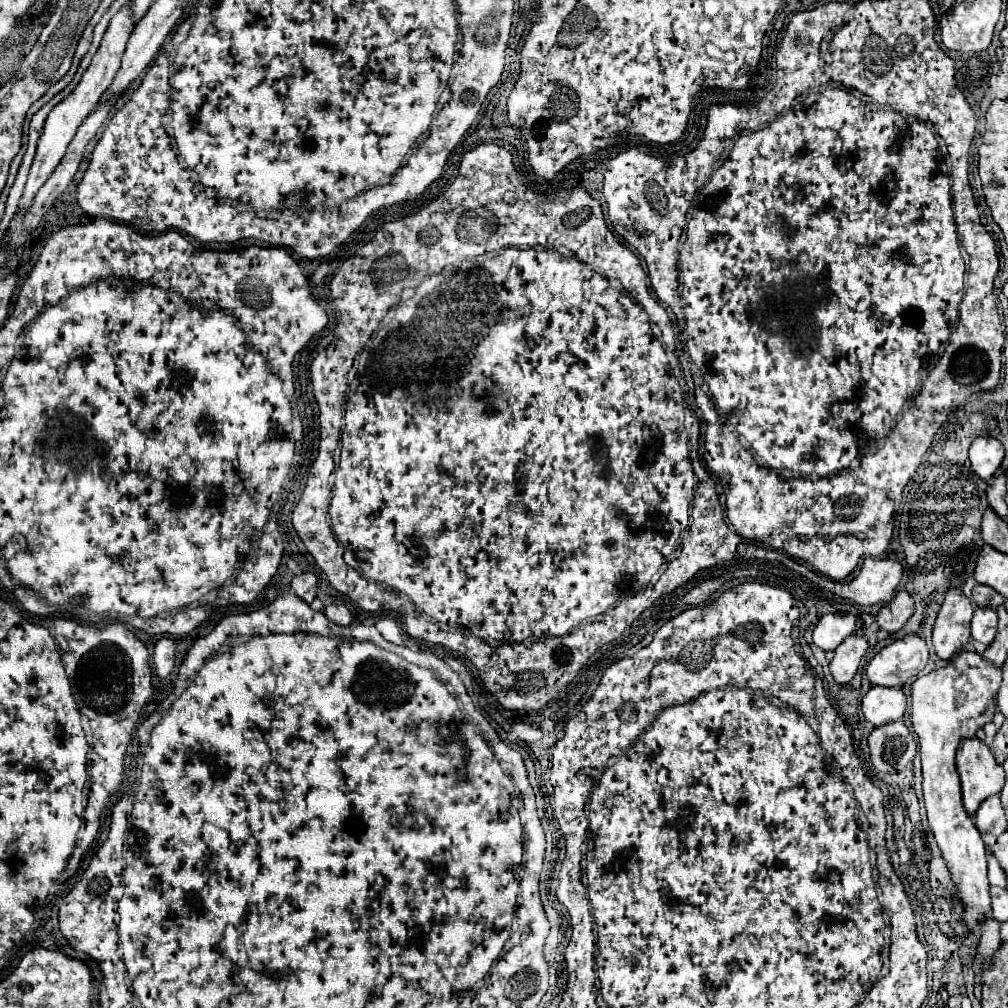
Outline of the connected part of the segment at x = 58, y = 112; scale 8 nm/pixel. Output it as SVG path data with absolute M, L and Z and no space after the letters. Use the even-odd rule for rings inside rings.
M127 5L111 19L109 23L109 29L101 41L101 47L99 51L95 53L91 65L87 67L83 79L79 81L79 85L71 91L71 95L67 95L61 103L57 103L45 125L43 125L43 133L39 137L39 145L37 145L37 153L35 153L35 161L31 165L31 173L29 173L29 179L27 179L27 185L25 185L25 191L23 191L23 197L19 201L19 209L17 213L23 213L23 209L27 209L27 205L31 205L31 197L35 197L35 193L41 189L41 185L47 181L47 177L55 171L55 167L59 165L59 161L63 159L65 155L65 149L67 145L71 143L71 139L75 137L75 131L77 127L83 123L83 119L91 113L91 109L95 107L95 103L101 99L101 95L109 89L111 81L115 79L115 73L119 71L119 65L121 65L121 57L123 57L123 51L125 51L125 43L129 39L129 35L133 33L133 23L131 23L131 17L127 13Z

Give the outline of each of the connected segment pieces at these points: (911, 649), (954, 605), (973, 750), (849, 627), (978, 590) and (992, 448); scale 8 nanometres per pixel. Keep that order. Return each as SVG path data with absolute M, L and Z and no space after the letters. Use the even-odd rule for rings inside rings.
M907 635L883 647L867 665L871 685L901 687L909 677L917 677L929 659L925 641L919 635Z
M949 589L933 627L933 647L941 659L949 661L971 639L971 617L971 601L961 589Z
M977 737L959 743L957 773L961 779L963 805L971 815L983 799L997 795L1005 783L1003 767L997 765L989 747Z
M823 615L813 629L813 643L823 651L835 649L845 637L855 633L855 615Z
M975 585L973 587L973 601L979 607L989 607L993 605L993 597L997 595L997 591L993 591L989 585Z
M977 437L969 447L971 469L983 479L989 481L1003 461L1005 449L995 437Z

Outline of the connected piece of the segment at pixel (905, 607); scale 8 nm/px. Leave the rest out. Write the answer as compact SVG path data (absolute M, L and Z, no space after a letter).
M899 591L891 603L881 607L881 611L877 613L877 623L883 631L897 633L913 615L913 611L915 611L915 605L911 595L907 591Z

